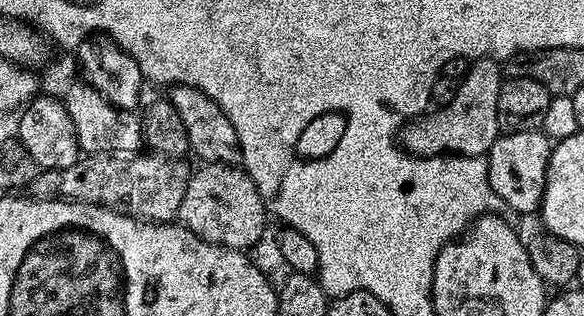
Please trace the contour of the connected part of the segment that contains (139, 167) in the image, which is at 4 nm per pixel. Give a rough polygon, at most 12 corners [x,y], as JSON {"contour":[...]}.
{"contour":[[153,153],[39,170],[35,199],[168,223],[192,167]]}

